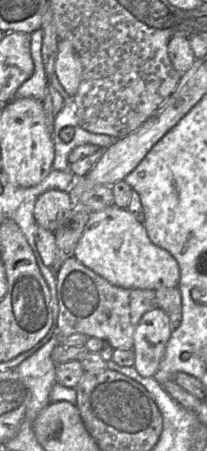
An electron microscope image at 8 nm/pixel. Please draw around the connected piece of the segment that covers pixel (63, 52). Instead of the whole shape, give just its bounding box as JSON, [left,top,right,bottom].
[55,40,82,97]

